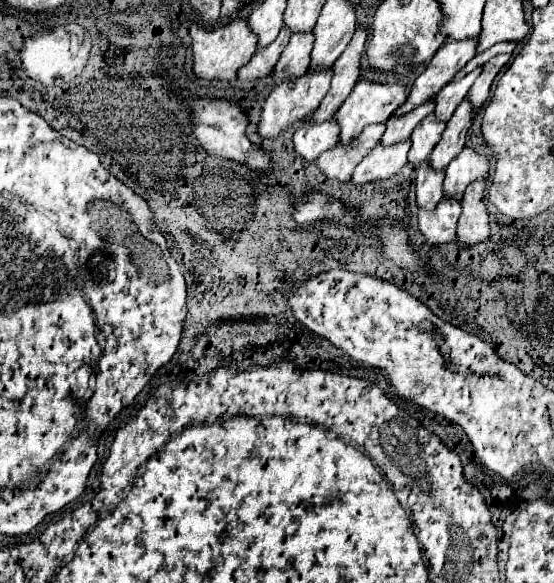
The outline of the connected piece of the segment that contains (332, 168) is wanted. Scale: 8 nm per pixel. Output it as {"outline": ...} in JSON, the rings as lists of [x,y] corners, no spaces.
{"outline":[[[385,123],[365,127],[351,143],[337,143],[335,149],[323,151],[323,155],[319,155],[317,159],[319,169],[329,179],[349,181],[353,169],[359,165],[359,159],[363,159],[381,141],[383,133],[385,133]]]}

